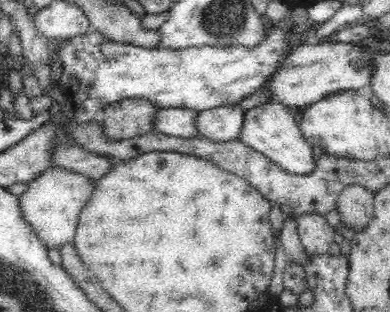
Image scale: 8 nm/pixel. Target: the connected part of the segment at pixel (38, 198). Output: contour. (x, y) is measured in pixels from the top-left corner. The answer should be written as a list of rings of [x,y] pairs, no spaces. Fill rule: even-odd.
[[[49,168],[28,183],[26,191],[18,197],[20,216],[48,250],[62,248],[73,242],[80,212],[92,196],[95,183],[66,169]]]

